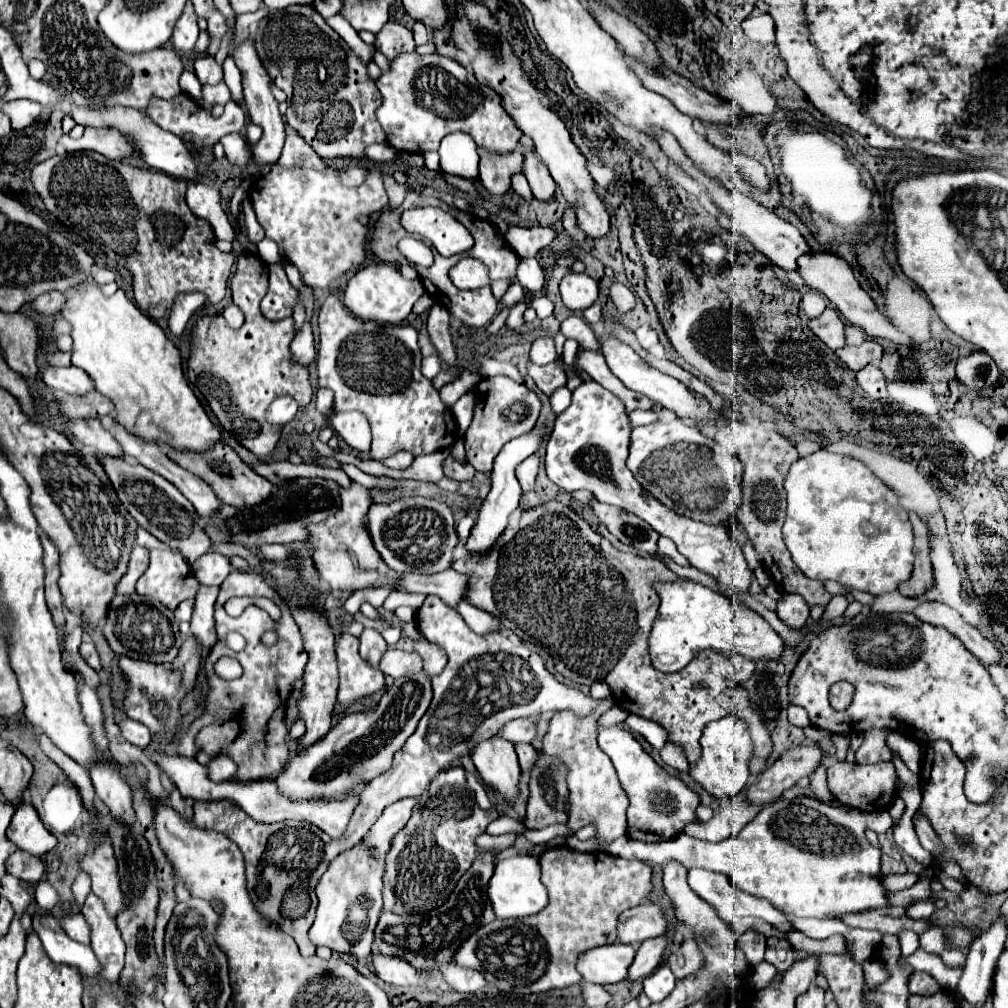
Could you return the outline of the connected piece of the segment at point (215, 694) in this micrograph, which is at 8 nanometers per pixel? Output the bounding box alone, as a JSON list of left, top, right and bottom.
[197,570,307,780]

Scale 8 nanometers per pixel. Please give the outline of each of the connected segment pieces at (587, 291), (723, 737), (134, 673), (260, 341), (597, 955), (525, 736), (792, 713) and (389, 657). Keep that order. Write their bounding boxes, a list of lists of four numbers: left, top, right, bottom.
[[561,272,599,310],[689,716,753,798],[119,636,201,732],[187,250,313,458],[577,944,635,984],[501,718,535,744],[787,706,809,728],[381,648,421,678]]

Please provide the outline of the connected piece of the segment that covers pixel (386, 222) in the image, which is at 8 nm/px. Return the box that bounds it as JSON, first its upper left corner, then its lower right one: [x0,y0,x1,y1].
[371,204,405,262]

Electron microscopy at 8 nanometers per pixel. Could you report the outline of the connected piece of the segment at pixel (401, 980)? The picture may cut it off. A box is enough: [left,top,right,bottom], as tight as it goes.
[373,954,421,988]

